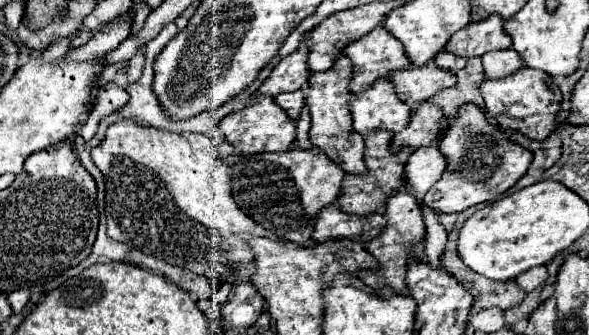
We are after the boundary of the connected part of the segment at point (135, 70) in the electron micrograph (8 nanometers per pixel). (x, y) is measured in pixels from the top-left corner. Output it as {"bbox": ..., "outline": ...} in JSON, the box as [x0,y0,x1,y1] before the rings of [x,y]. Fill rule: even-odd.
{"bbox":[127,45,145,84],"outline":[[[143,45],[130,60],[129,69],[127,71],[129,84],[136,82],[141,77],[145,62],[144,49],[145,45]]]}

